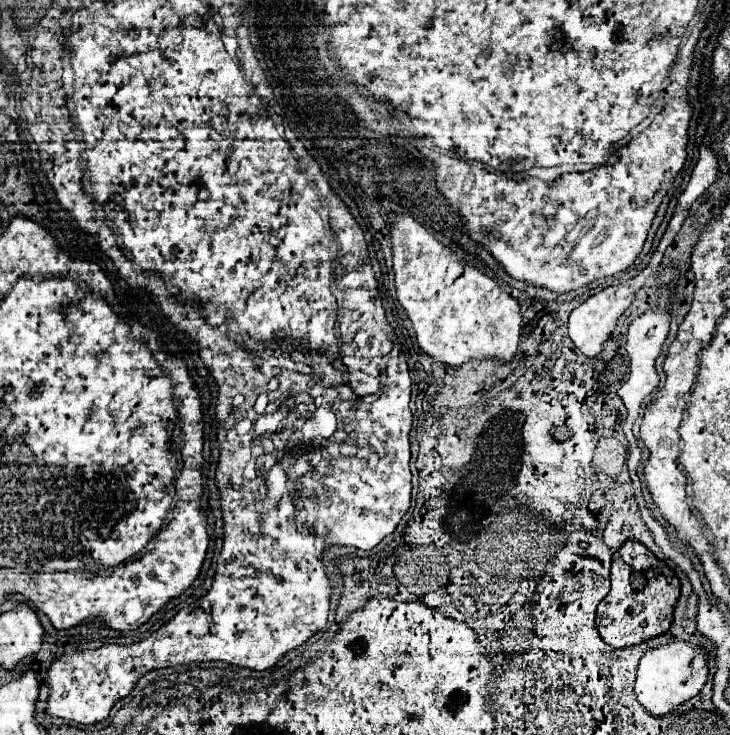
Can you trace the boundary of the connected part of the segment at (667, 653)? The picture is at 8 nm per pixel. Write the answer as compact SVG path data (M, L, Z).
M674 639L666 647L658 647L654 651L648 651L638 665L638 677L634 685L634 693L638 703L646 709L646 713L654 717L664 717L672 713L678 705L686 703L694 695L698 695L708 679L708 667L706 667L706 651L688 643Z

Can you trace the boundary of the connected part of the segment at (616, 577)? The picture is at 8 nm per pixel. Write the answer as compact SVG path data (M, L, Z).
M626 541L612 557L612 589L600 601L596 619L602 639L612 647L632 647L656 635L668 633L672 625L674 605L680 595L676 573L656 559L638 541Z

